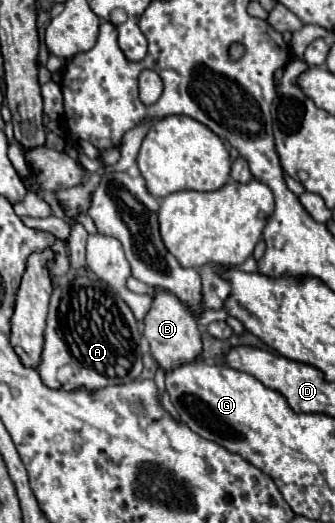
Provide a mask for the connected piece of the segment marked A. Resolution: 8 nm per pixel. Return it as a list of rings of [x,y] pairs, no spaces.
[[[71,277],[63,279],[51,295],[49,317],[45,329],[45,343],[41,353],[41,363],[37,367],[43,383],[53,389],[89,389],[97,391],[107,385],[119,385],[127,381],[135,381],[141,373],[141,333],[137,327],[137,319],[133,317],[127,303],[113,291],[107,283],[89,277]]]

